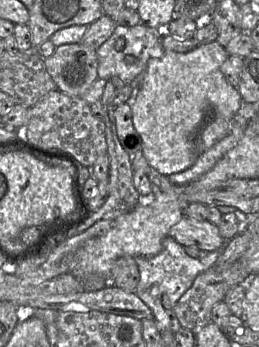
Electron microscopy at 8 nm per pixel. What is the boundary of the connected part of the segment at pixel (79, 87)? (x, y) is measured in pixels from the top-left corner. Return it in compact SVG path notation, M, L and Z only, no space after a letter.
M82 43L56 47L44 65L58 91L81 97L98 77L97 51Z

